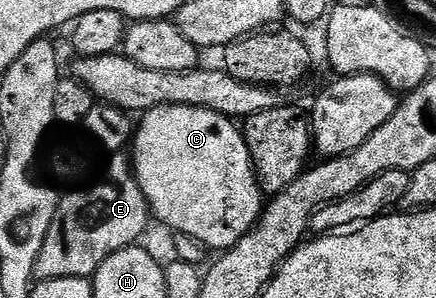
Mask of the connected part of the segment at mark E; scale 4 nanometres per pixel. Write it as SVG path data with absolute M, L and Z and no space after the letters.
M111 159L110 166L96 186L68 194L57 203L46 241L35 263L35 277L57 280L66 277L93 277L107 258L135 245L150 221L150 209L145 192L136 178L135 169L128 161Z

